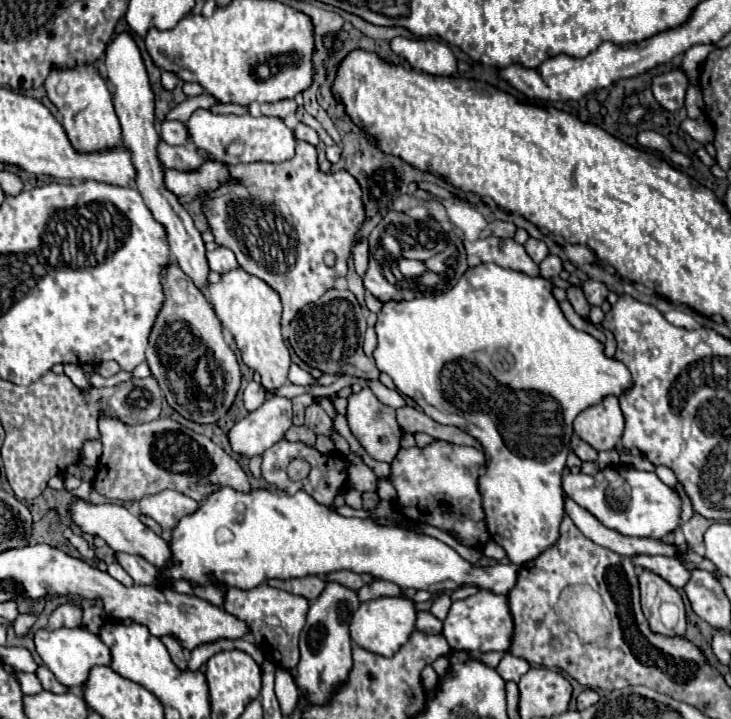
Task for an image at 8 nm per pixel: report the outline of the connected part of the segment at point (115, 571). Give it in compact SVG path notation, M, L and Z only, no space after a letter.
M114 561L114 563L108 565L108 573L110 573L116 581L120 581L122 585L126 585L126 587L128 587L128 585L134 585L134 583L130 581L130 575L122 569L122 565L120 565L118 561Z

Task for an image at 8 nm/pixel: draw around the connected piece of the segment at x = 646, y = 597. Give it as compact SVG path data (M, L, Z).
M640 571L640 595L642 611L654 633L684 635L686 611L680 593L652 571Z

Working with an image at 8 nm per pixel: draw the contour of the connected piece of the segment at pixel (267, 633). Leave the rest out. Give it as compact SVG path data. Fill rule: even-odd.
M260 583L258 587L250 589L250 591L242 591L236 587L228 587L226 589L226 601L224 601L224 609L238 617L240 621L244 621L250 629L252 635L258 643L258 647L262 647L264 655L276 663L282 669L296 669L298 661L300 661L300 649L298 649L298 635L306 623L306 613L308 613L308 601L300 595L292 595L288 591L280 591L276 587L270 587L268 583Z

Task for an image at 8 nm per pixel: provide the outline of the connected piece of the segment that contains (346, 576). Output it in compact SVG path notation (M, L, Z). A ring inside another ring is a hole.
M336 571L336 573L328 575L328 581L338 581L342 585L358 591L360 587L372 583L374 577L372 575L360 575L360 573L354 573L354 571Z

